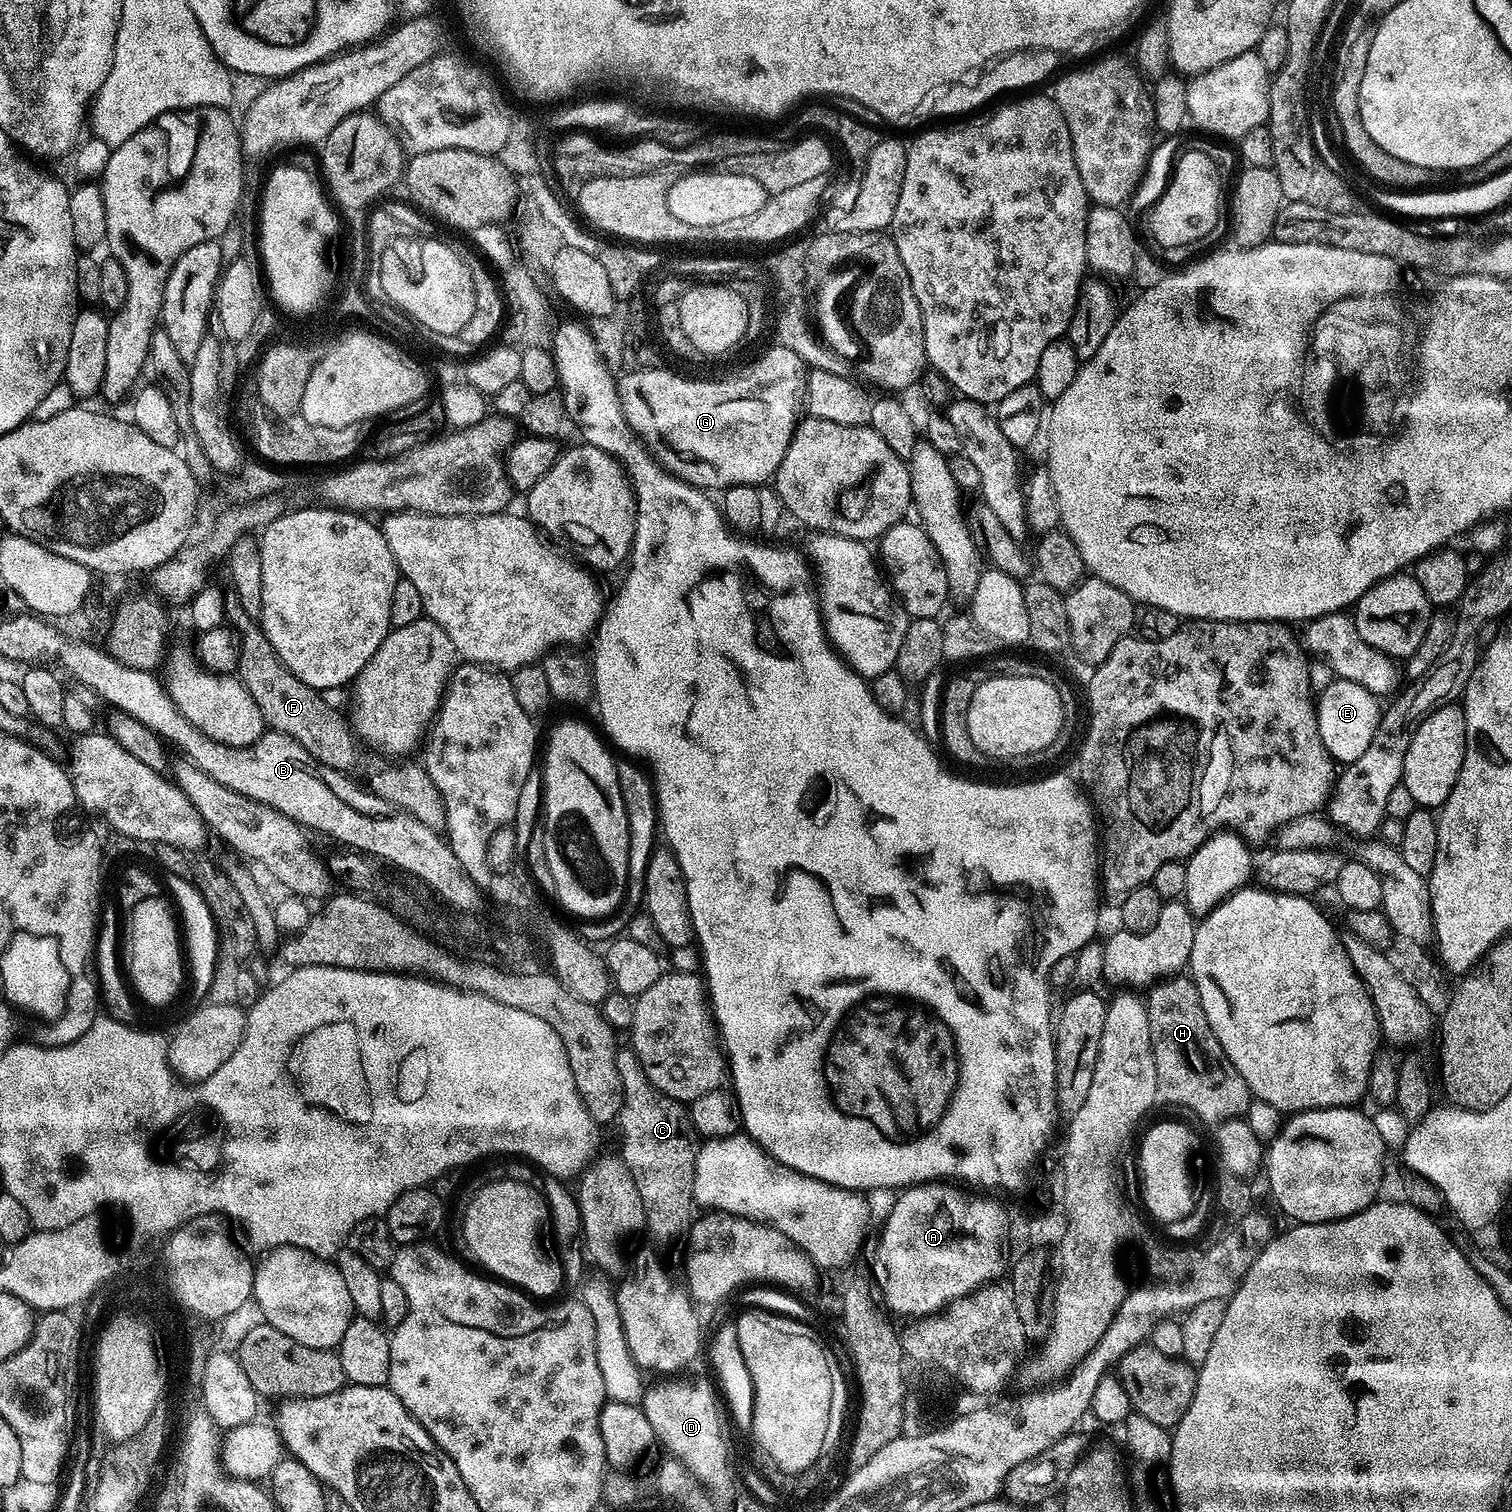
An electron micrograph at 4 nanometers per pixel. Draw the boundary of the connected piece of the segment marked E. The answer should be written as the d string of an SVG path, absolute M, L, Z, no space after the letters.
M1334 678L1318 694L1315 705L1318 734L1333 761L1347 766L1362 758L1366 746L1370 746L1370 738L1374 738L1374 730L1382 715L1382 704L1377 696L1358 682Z

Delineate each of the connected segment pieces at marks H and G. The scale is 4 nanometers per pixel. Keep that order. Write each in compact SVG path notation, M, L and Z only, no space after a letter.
M1169 974L1155 981L1147 992L1150 1042L1154 1050L1156 1086L1159 1095L1163 1099L1165 1096L1172 1104L1181 1104L1182 1107L1189 1108L1198 1119L1205 1120L1209 1126L1215 1126L1221 1120L1243 1117L1254 1097L1246 1086L1242 1074L1234 1070L1234 1062L1226 1058L1226 1050L1222 1050L1222 1042L1214 1038L1214 1030L1210 1030L1210 1022L1206 1022L1206 1010L1202 1010L1202 998L1198 998L1198 990L1191 975Z
M775 347L759 353L764 364L759 364L757 359L752 360L756 372L752 372L752 376L744 375L744 380L737 374L730 380L683 380L676 370L640 375L624 372L618 380L624 417L642 440L661 440L669 448L669 452L662 456L664 467L672 475L679 476L696 488L723 490L739 484L763 485L763 480L771 481L775 477L792 436L796 433L796 425L802 416L806 375L806 366L802 358L794 354L794 350Z

